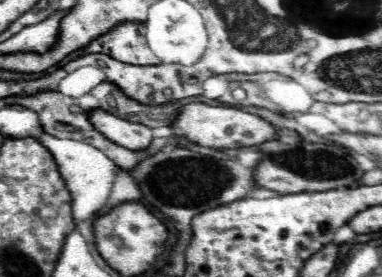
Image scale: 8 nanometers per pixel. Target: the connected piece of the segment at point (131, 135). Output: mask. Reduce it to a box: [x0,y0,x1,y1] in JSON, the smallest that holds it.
[90,110,152,150]

